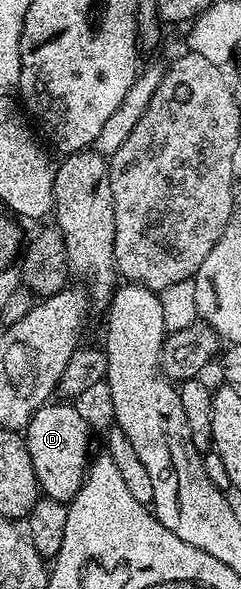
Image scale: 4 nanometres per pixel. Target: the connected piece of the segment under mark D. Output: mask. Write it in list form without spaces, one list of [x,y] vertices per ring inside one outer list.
[[[64,400],[56,401],[36,409],[23,435],[41,495],[67,504],[74,500],[74,496],[78,496],[84,477],[88,475],[88,445],[92,442],[92,434],[88,431],[87,420],[72,407],[75,405]]]

